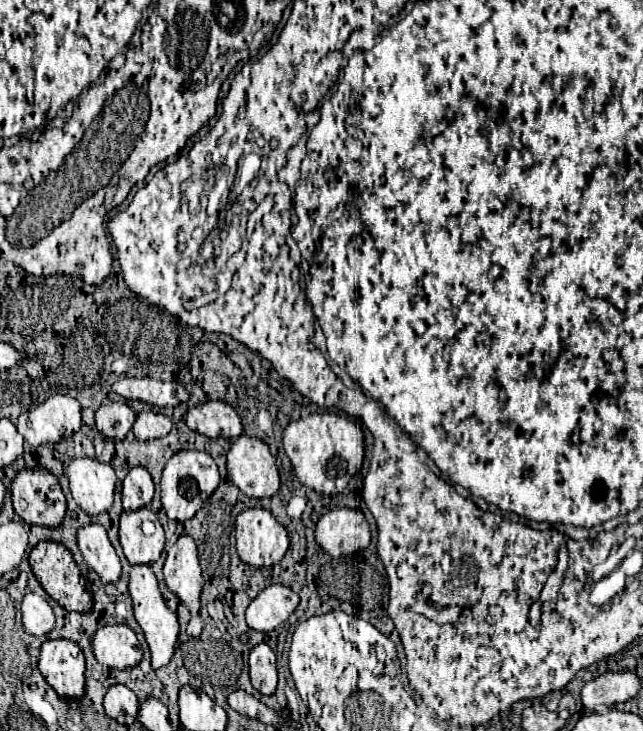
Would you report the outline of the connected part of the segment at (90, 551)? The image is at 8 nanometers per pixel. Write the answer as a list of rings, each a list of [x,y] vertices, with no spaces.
[[[87,524],[77,532],[79,548],[89,568],[99,576],[103,584],[117,582],[121,578],[121,562],[111,546],[107,532],[101,524]]]

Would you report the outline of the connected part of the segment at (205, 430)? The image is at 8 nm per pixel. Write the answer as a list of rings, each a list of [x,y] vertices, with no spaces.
[[[219,400],[199,404],[187,412],[187,426],[207,438],[237,438],[243,434],[243,424],[237,412]]]

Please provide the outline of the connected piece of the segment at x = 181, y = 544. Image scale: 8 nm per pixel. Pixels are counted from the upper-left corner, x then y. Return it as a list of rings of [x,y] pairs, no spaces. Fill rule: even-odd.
[[[183,534],[167,552],[165,560],[165,582],[169,590],[185,602],[191,612],[191,622],[187,626],[189,636],[199,636],[203,630],[203,622],[199,616],[201,610],[201,590],[203,590],[203,574],[197,558],[195,540],[189,534]]]

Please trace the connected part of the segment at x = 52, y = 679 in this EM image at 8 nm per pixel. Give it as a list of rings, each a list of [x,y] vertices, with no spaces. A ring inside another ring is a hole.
[[[71,640],[43,642],[39,670],[59,698],[79,702],[85,696],[85,656]]]

